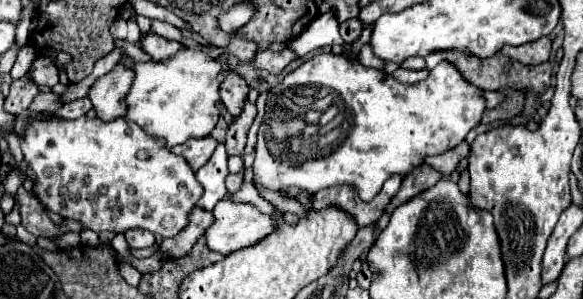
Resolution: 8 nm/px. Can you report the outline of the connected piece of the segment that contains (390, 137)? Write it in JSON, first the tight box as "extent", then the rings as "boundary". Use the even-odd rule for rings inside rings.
{"extent":[254,53,486,201],"boundary":[[[320,53],[302,63],[298,69],[288,73],[282,83],[272,87],[270,95],[290,95],[296,105],[302,107],[312,107],[316,111],[326,111],[330,105],[338,105],[340,111],[344,113],[342,121],[342,139],[328,139],[328,143],[320,143],[320,149],[326,149],[326,153],[312,153],[312,159],[304,163],[296,161],[282,161],[272,155],[268,149],[268,133],[266,133],[266,123],[260,127],[258,133],[258,143],[256,143],[256,157],[254,157],[254,185],[264,187],[268,191],[278,191],[280,187],[298,187],[306,189],[312,195],[318,193],[320,189],[334,187],[334,185],[354,185],[362,197],[362,201],[370,201],[374,195],[380,193],[384,181],[398,173],[406,175],[410,169],[418,167],[424,163],[426,155],[440,155],[446,149],[452,149],[460,145],[468,131],[480,125],[480,119],[486,111],[486,99],[484,99],[484,89],[472,85],[468,79],[462,77],[462,71],[452,65],[450,61],[440,61],[436,69],[430,71],[428,79],[414,83],[414,85],[404,85],[394,81],[388,73],[380,69],[370,69],[364,67],[358,61],[350,61],[344,55],[334,55],[334,53]]]}

